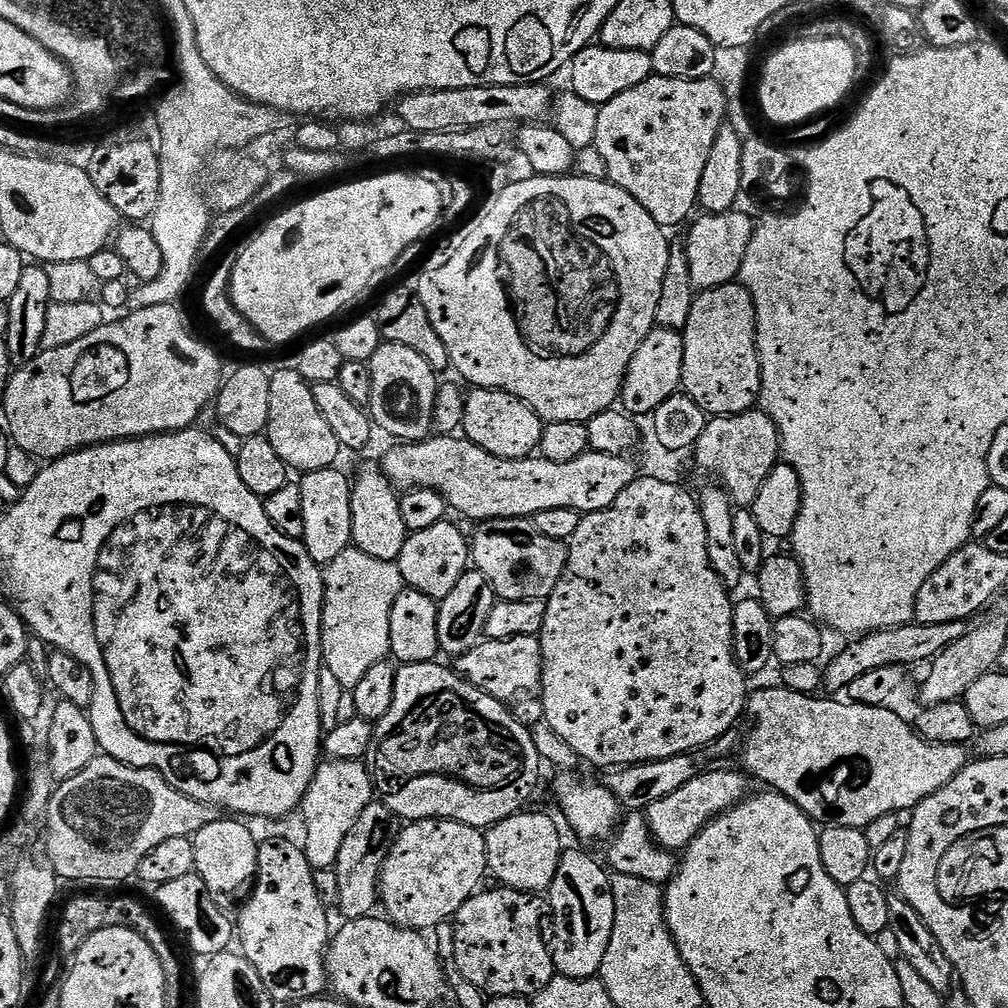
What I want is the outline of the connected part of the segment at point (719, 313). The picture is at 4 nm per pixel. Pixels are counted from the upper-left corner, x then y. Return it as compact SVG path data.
M733 282L697 295L683 333L682 390L709 417L753 411L760 399L760 359L756 349L756 311L752 295Z

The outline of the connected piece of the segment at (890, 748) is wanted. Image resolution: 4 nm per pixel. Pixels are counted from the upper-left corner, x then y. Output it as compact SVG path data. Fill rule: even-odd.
M777 686L777 688L760 688L751 693L748 698L748 703L746 705L747 715L750 717L752 715L752 729L749 730L748 736L746 732L746 739L742 744L742 756L744 752L744 765L742 765L743 771L747 773L749 777L753 781L761 780L764 784L769 784L771 791L773 793L779 794L781 796L785 796L787 800L793 800L800 809L805 812L808 817L811 818L817 825L820 826L831 826L833 828L837 828L838 826L846 826L847 828L863 828L866 829L870 826L870 822L874 822L877 818L886 818L887 816L894 816L897 814L908 814L911 813L913 808L917 808L919 804L921 804L926 798L930 798L930 794L934 794L938 790L942 790L942 786L946 786L946 782L950 782L952 779L958 775L965 768L966 765L970 762L970 755L968 756L968 748L963 744L935 744L934 742L930 742L926 737L920 735L919 731L911 723L908 724L903 720L902 717L899 716L896 712L891 712L893 709L891 707L885 706L883 708L875 708L874 706L866 706L865 704L853 704L851 702L845 702L843 699L840 701L840 698L832 698L836 700L816 700L820 698L813 698L809 693L806 692L795 692L794 690L790 690L789 688L785 688L783 686Z

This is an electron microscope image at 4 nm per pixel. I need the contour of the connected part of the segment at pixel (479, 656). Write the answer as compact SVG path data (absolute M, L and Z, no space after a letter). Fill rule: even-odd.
M519 636L518 638L506 638L505 640L481 639L480 645L466 654L462 654L454 664L455 671L460 673L463 680L469 680L476 688L482 689L496 700L512 702L519 692L532 692L541 687L540 679L544 673L544 659L540 642L534 636Z

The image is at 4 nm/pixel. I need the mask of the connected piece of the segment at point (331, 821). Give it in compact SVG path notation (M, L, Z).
M331 758L321 761L300 807L306 828L304 840L302 839L304 853L314 870L335 865L346 836L354 828L366 806L373 803L375 796L371 771L363 761Z

